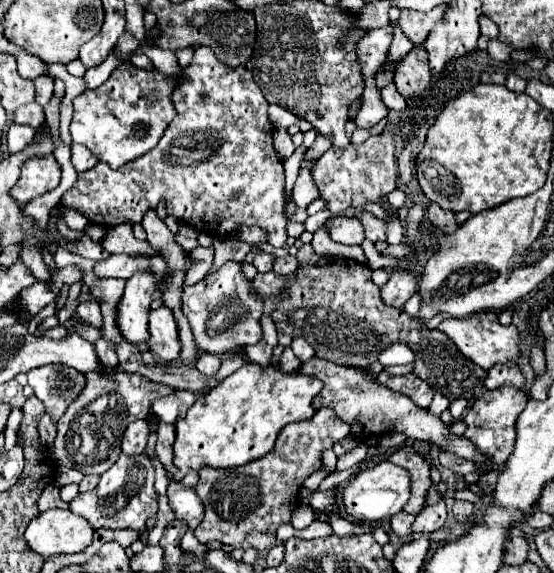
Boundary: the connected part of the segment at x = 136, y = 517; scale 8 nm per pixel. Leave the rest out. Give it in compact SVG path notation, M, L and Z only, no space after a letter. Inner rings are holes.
M120 454L120 458L112 464L112 468L100 476L100 482L94 490L78 494L70 502L70 510L74 514L84 516L94 528L110 528L110 530L130 528L138 532L142 536L141 540L144 545L147 545L146 522L158 512L158 496L154 492L152 460L146 454L134 454L134 456Z

